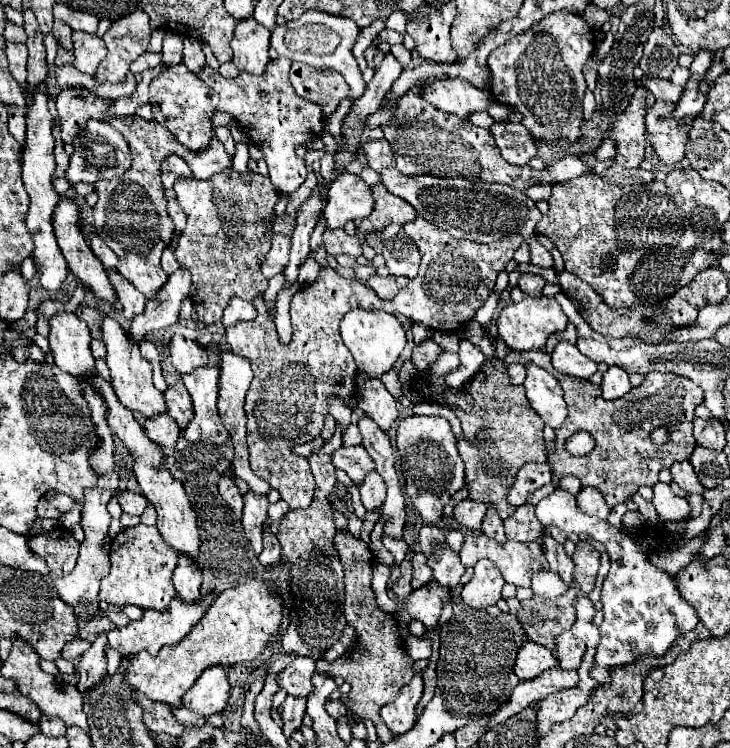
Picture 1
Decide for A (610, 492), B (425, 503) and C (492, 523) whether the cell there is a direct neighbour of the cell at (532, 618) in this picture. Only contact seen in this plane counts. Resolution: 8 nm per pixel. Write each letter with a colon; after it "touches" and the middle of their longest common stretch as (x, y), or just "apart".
A: apart
B: apart
C: apart

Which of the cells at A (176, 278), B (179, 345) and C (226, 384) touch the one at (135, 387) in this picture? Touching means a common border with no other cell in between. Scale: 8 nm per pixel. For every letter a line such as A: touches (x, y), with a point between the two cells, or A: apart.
A: touches (131, 337)
B: apart
C: apart

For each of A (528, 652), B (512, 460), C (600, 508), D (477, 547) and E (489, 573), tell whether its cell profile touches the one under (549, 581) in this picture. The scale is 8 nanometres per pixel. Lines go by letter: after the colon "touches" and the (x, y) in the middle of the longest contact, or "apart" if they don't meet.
A: apart
B: apart
C: apart
D: touches (535, 573)
E: apart

